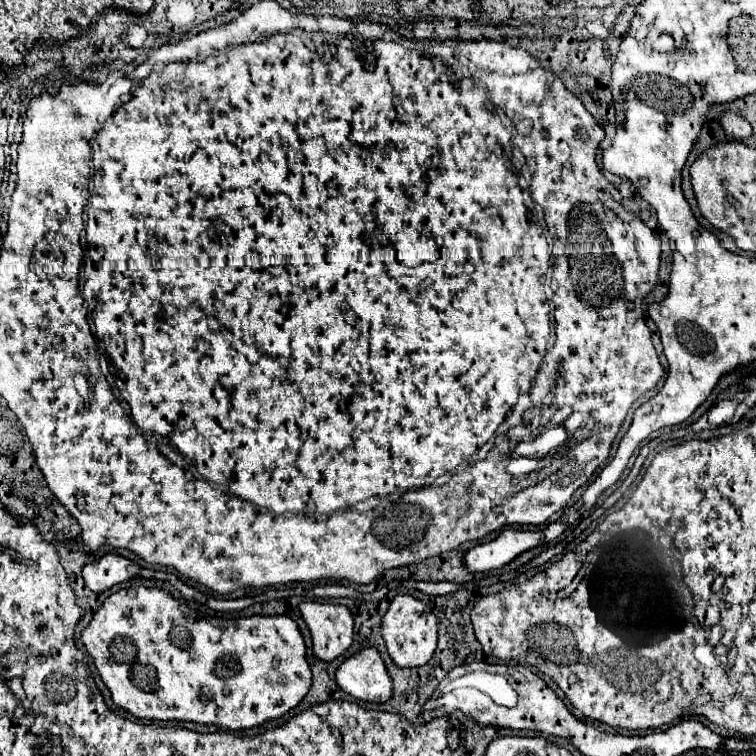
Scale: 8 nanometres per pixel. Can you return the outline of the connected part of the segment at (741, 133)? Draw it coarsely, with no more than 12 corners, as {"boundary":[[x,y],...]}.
{"boundary":[[722,112],[720,124],[728,136],[742,140],[750,126],[740,114]]}

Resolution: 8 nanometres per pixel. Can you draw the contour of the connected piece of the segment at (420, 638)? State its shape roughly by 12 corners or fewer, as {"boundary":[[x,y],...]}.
{"boundary":[[394,596],[380,629],[400,668],[424,666],[436,650],[426,602]]}

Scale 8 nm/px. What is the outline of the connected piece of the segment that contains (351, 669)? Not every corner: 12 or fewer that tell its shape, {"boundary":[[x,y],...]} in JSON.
{"boundary":[[376,648],[336,670],[338,686],[362,702],[386,702],[392,680]]}

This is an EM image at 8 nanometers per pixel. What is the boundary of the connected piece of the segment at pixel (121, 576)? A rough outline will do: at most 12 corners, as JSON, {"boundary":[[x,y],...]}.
{"boundary":[[104,554],[84,566],[84,584],[104,592],[132,578],[132,560]]}

